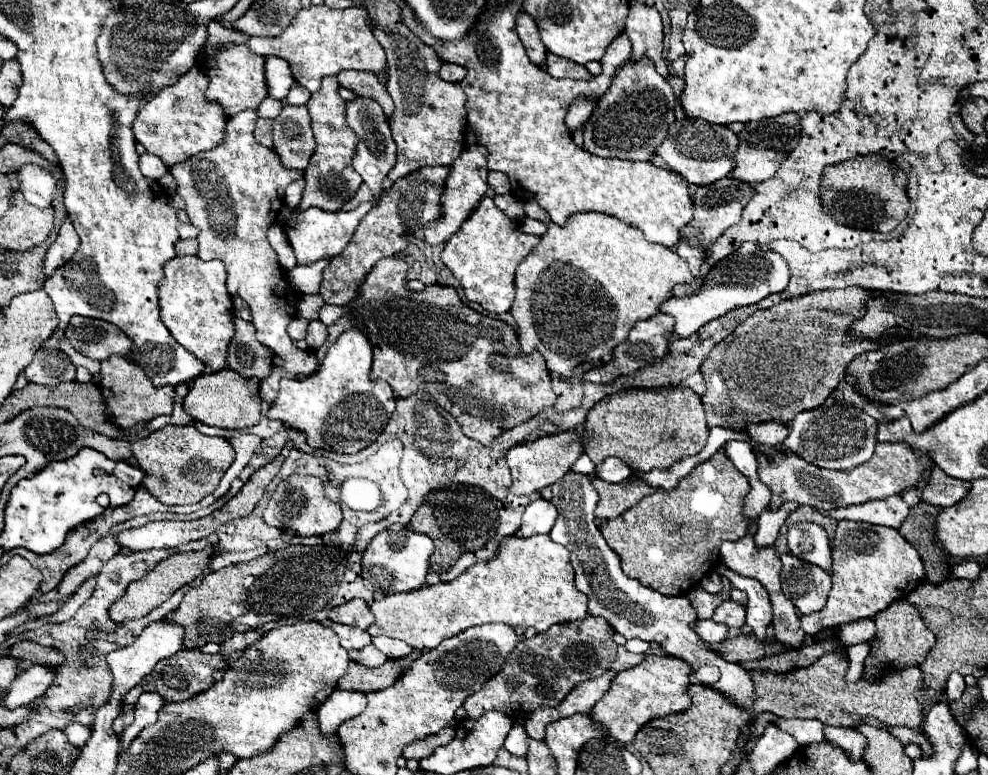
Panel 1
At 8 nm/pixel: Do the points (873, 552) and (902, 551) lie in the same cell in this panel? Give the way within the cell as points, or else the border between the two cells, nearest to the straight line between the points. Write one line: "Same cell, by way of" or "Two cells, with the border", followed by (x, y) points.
Same cell, by way of (888, 558)

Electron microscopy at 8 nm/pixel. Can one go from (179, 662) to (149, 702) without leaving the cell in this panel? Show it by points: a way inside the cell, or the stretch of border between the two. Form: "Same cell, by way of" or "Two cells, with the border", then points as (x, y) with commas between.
Two cells, with the border (132, 707), (138, 702), (140, 695), (145, 692), (158, 693), (165, 702)

